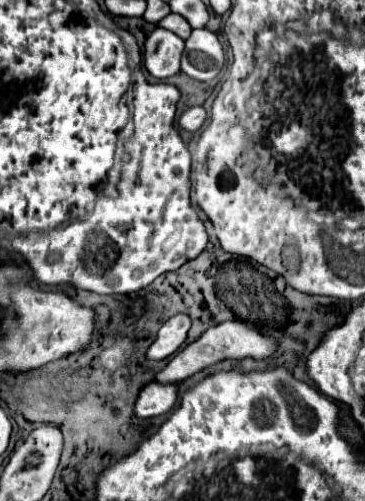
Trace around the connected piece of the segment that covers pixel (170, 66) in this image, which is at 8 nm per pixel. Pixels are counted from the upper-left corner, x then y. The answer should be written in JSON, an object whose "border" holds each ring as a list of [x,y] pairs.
{"border":[[[157,26],[145,42],[145,68],[157,80],[177,74],[183,48],[185,44],[177,34]]]}

